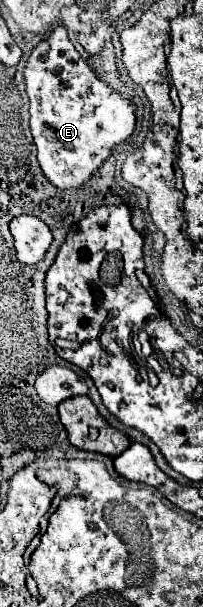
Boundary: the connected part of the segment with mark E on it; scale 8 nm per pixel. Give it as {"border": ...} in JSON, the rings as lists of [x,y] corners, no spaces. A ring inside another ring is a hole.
{"border":[[[62,26],[54,28],[46,40],[32,48],[24,68],[24,80],[40,168],[56,188],[80,188],[112,154],[112,148],[130,138],[136,122],[134,102],[98,78]]]}

